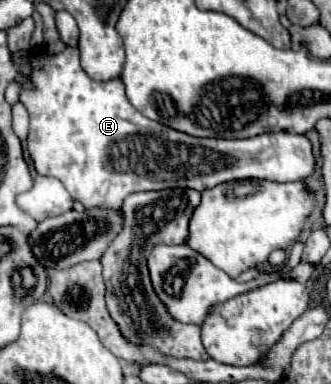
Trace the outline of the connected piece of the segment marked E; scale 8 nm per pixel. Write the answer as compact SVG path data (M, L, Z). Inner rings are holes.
M41 48L31 50L31 86L23 88L21 102L29 110L31 128L27 148L33 158L35 170L43 176L55 176L63 182L73 200L79 200L85 208L113 208L119 210L123 200L141 190L165 190L165 188L193 188L203 192L221 182L241 178L261 178L275 182L305 180L315 172L315 154L311 140L291 132L259 134L243 140L225 138L197 138L185 132L173 130L161 122L155 122L137 112L125 96L121 78L109 82L91 80L79 64L79 48L65 48L61 54L49 56Z

